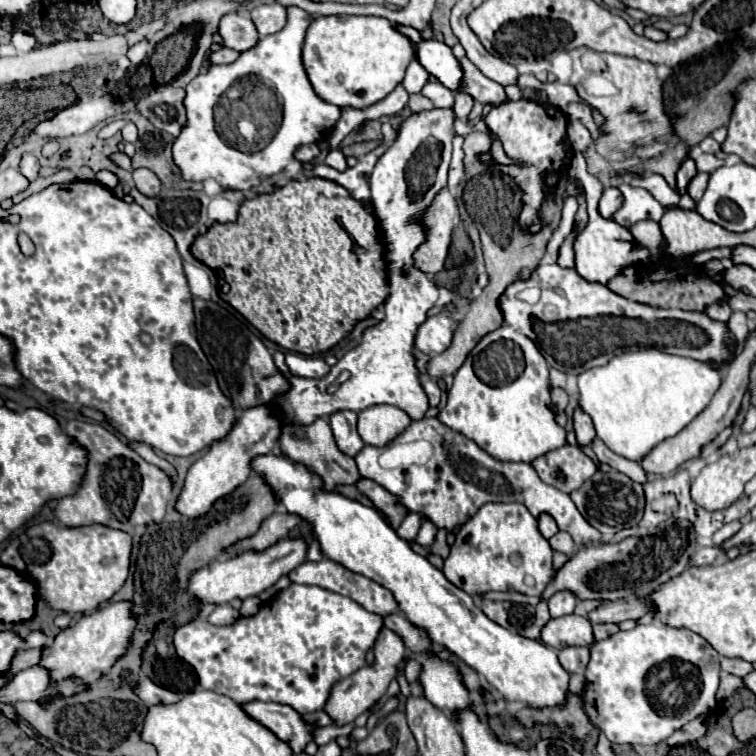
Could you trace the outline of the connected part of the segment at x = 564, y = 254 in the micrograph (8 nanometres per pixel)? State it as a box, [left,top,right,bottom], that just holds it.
[558,233,576,267]

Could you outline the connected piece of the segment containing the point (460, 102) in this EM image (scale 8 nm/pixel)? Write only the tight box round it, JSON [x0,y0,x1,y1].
[454,91,474,119]

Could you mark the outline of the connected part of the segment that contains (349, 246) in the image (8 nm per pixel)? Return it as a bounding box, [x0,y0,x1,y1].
[192,177,390,355]

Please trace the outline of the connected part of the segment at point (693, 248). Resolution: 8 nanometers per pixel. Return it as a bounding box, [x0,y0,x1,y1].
[660,207,742,259]

